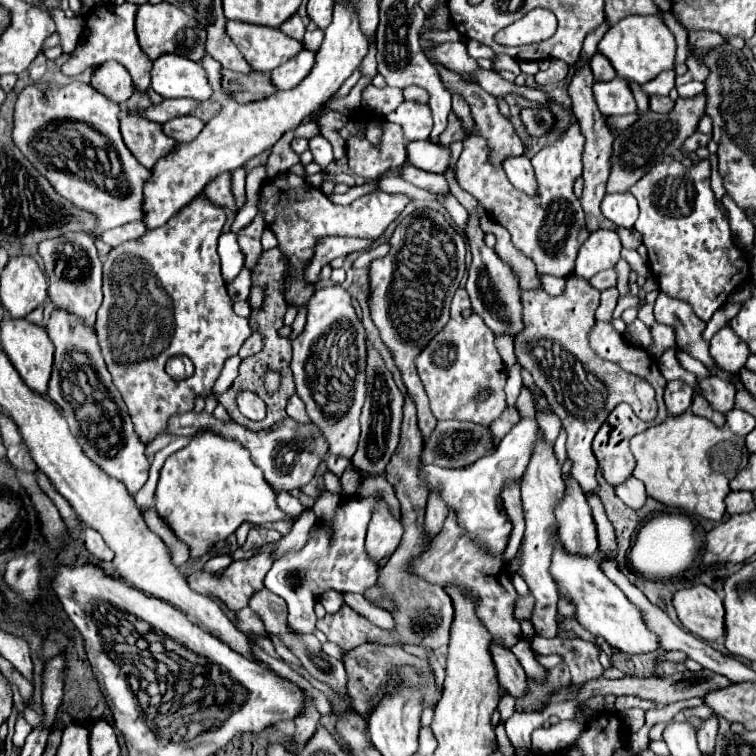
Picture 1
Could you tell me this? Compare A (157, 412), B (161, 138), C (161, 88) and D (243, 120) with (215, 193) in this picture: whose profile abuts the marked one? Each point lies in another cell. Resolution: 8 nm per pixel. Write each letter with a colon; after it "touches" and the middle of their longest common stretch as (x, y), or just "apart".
A: touches (217, 206)
B: apart
C: apart
D: touches (214, 178)

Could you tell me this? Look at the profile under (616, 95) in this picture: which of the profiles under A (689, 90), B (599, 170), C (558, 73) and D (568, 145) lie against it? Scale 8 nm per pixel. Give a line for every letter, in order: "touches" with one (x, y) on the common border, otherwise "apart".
A: apart
B: touches (595, 101)
C: apart
D: apart

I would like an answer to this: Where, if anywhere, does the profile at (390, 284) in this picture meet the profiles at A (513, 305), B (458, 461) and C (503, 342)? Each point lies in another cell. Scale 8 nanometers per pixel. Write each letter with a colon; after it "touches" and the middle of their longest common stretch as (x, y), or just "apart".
A: touches (466, 242)
B: touches (431, 430)
C: apart

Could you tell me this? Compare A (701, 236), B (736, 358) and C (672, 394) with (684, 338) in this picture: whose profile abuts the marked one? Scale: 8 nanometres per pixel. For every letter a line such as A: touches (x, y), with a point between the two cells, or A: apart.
A: touches (686, 303)
B: touches (710, 354)
C: apart

